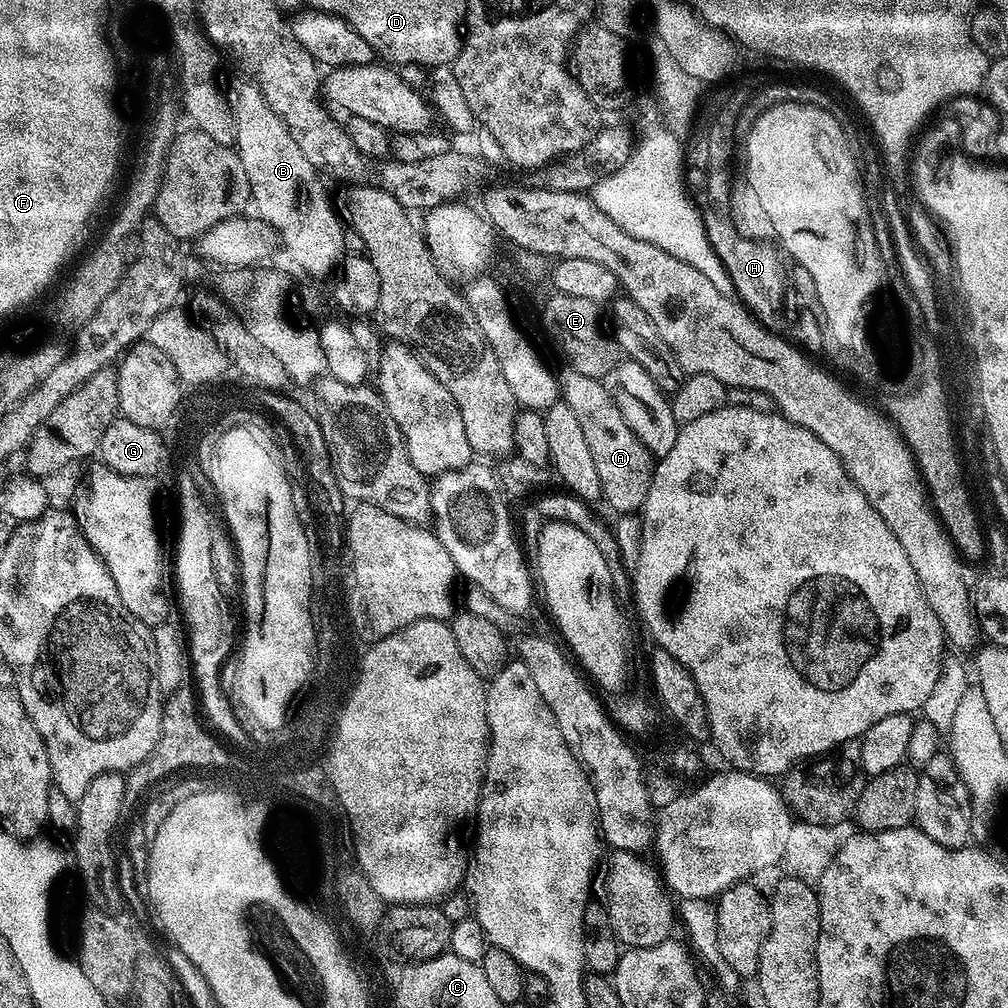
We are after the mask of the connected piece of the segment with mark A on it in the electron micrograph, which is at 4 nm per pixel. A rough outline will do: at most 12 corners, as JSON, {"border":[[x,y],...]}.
{"border":[[565,365],[561,399],[581,423],[604,502],[637,513],[654,458],[603,381]]}

